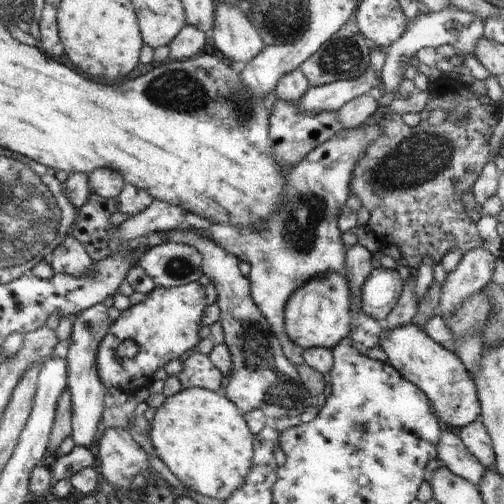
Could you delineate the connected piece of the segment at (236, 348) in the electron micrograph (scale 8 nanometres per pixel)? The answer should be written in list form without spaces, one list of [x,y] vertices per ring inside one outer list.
[[[180,225],[178,229],[165,234],[170,242],[193,245],[201,256],[201,272],[215,287],[219,306],[219,324],[223,332],[223,342],[231,360],[231,376],[227,386],[220,393],[232,401],[244,415],[251,410],[261,410],[269,423],[277,418],[298,416],[312,402],[293,364],[281,352],[277,337],[271,332],[262,311],[250,296],[250,280],[239,273],[238,260],[232,253],[219,248],[208,238],[199,236],[197,229]]]

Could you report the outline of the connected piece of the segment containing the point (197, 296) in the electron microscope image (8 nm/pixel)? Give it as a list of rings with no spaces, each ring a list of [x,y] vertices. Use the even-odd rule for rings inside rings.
[[[192,282],[175,288],[156,287],[146,294],[146,299],[135,306],[130,306],[111,325],[107,338],[99,346],[97,366],[99,376],[105,386],[115,386],[127,395],[147,388],[157,370],[165,368],[171,360],[183,357],[186,350],[193,350],[199,344],[199,320],[205,314],[206,300],[203,287]],[[125,340],[133,340],[138,353],[132,358],[121,358],[119,346]]]

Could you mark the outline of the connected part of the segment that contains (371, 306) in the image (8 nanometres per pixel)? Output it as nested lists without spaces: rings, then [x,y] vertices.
[[[378,266],[361,286],[361,312],[382,324],[395,304],[395,297],[401,284],[401,279],[395,269]]]

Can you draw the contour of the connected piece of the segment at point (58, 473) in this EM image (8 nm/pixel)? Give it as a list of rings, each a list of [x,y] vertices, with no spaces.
[[[76,445],[67,455],[61,455],[50,461],[54,483],[65,478],[72,478],[74,474],[86,468],[96,468],[97,455],[95,449]]]

